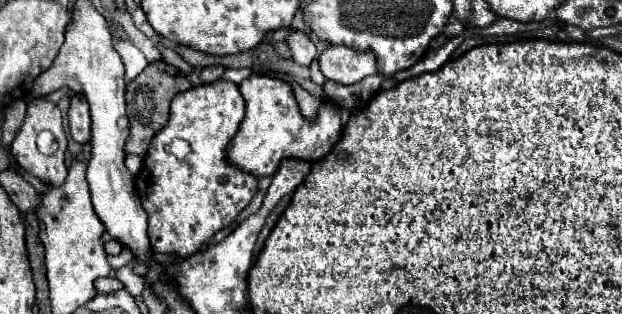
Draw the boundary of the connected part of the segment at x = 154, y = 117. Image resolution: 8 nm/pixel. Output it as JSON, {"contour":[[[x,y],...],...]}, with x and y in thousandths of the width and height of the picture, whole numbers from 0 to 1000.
{"contour":[[[262,194],[240,201],[230,220],[230,232],[204,271],[201,309],[204,309],[204,366],[207,366],[207,392],[211,392],[211,424],[207,424],[207,443],[204,443],[204,462],[201,462],[204,487],[227,494],[227,500],[236,487],[246,430],[256,424],[268,398],[275,315],[285,296],[301,290],[304,277],[307,277],[307,264],[301,258],[301,245],[288,220],[281,220],[281,213],[275,213]]]}

